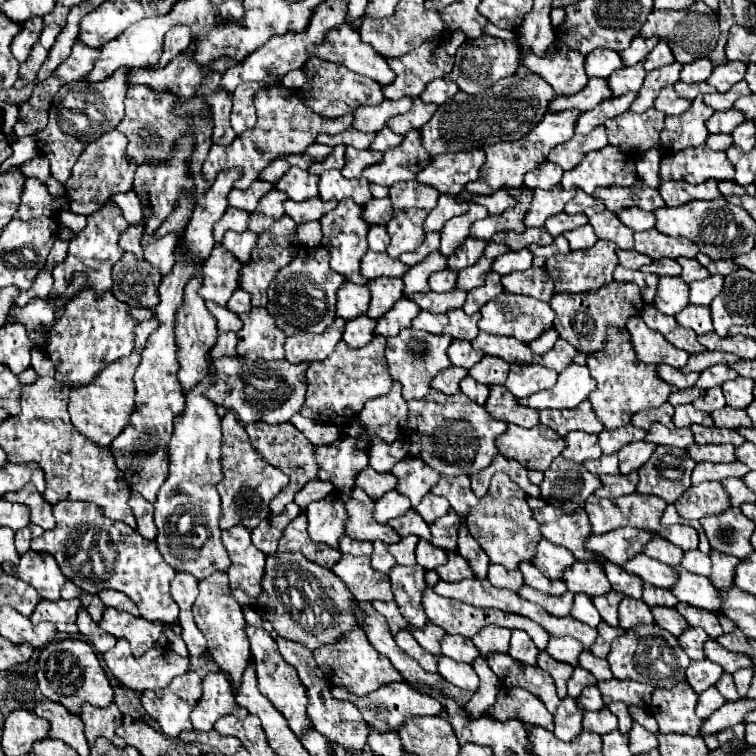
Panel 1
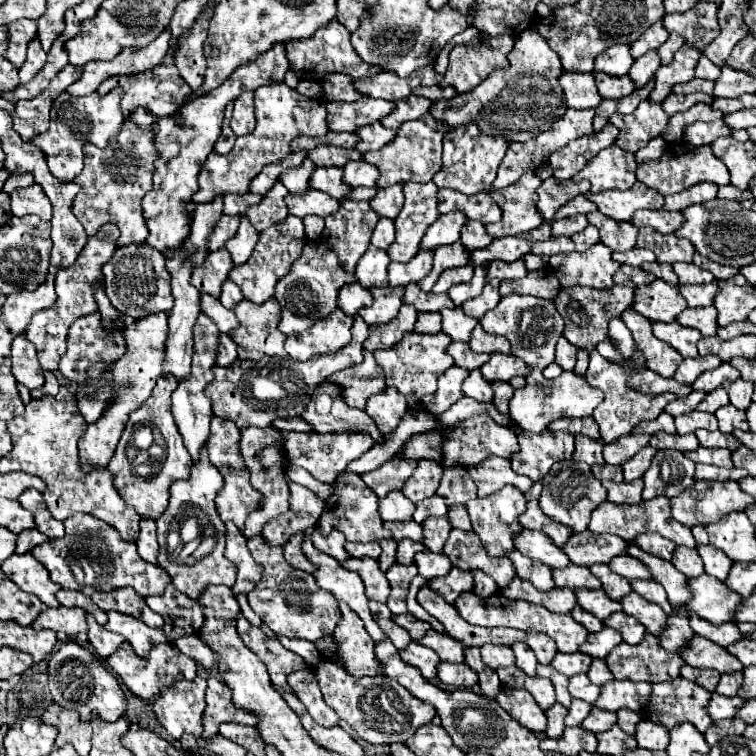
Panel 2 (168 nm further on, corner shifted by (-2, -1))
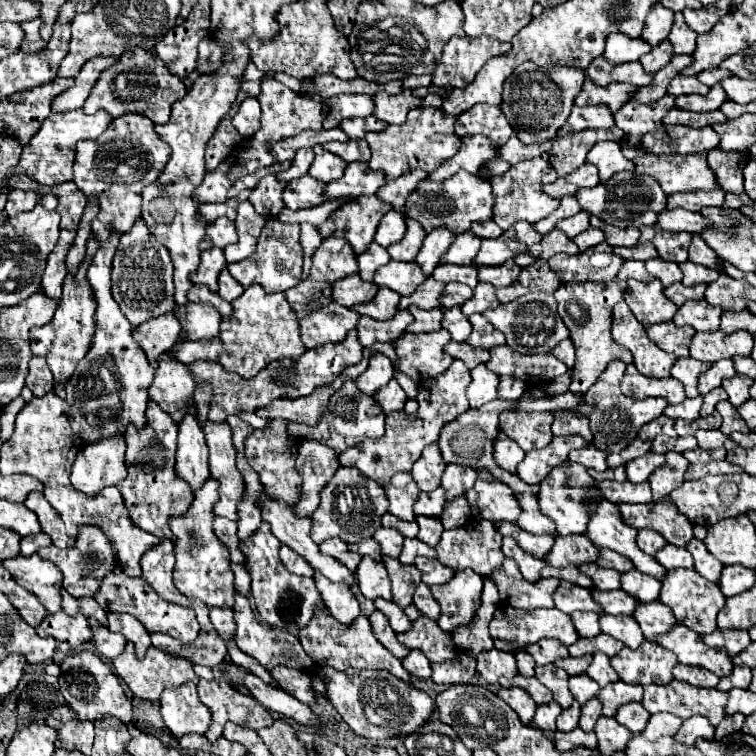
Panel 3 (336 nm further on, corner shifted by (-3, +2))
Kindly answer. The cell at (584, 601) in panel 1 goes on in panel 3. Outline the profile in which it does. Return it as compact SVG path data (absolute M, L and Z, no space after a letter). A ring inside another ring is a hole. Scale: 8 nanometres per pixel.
M574 612L570 614L576 630L580 636L586 636L586 638L592 638L600 632L600 624L598 624L598 614L594 612Z

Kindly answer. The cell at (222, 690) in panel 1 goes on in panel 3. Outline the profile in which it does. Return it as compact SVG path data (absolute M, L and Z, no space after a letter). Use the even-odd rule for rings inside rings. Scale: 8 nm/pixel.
M200 680L198 696L212 712L212 726L206 732L208 740L218 740L228 720L252 730L266 728L274 722L270 712L262 704L258 704L252 696L240 694L228 682Z

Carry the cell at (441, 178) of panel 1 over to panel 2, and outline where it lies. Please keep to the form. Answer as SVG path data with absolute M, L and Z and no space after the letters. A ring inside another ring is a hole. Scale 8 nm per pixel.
M473 121L469 125L459 125L459 129L451 129L443 139L443 169L435 173L433 183L437 187L461 191L465 195L487 191L495 181L497 169L505 157L505 149L507 149L505 137L501 135L491 137L487 133L481 133L479 125L473 125Z

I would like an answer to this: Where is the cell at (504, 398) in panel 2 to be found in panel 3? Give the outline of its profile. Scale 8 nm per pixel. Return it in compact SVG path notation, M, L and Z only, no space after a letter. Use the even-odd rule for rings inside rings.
M502 378L498 384L498 398L502 400L518 400L526 390L526 382L518 378Z

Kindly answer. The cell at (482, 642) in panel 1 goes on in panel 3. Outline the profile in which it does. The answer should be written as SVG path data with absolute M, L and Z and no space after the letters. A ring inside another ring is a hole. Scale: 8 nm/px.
M492 648L492 650L480 652L476 656L476 662L478 662L478 672L490 684L498 684L500 676L506 676L510 680L510 678L514 678L514 674L518 674L516 658L510 652L502 652L502 650Z

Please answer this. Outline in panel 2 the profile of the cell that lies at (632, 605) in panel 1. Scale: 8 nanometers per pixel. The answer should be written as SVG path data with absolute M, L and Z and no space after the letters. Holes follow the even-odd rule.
M617 611L617 613L609 615L609 617L603 621L603 625L617 629L617 631L621 633L623 641L629 643L629 645L637 645L637 643L643 639L643 635L647 633L641 623L637 623L633 617L625 615L623 611Z

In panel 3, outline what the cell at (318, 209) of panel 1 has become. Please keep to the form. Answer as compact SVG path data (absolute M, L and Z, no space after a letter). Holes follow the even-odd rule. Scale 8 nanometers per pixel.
M310 176L296 178L294 182L288 182L284 190L284 206L290 210L300 210L300 208L312 208L322 202L326 202L324 196L324 182L318 182Z

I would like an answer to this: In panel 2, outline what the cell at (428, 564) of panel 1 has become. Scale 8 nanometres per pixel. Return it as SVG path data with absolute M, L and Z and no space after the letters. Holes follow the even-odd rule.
M427 551L427 553L417 553L415 565L417 565L417 569L419 569L419 575L425 577L427 581L433 579L433 577L443 577L443 575L447 575L449 569L451 569L451 561L449 561L443 553L437 555L437 553L431 553L431 551Z

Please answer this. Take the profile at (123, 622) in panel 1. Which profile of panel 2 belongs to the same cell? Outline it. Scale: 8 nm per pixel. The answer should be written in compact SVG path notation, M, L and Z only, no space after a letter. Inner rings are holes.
M113 611L113 613L107 613L107 615L109 615L109 621L107 621L105 629L123 635L131 643L133 651L139 657L147 657L149 651L151 651L151 647L155 645L151 641L153 629L149 629L147 625L141 625L141 621L137 621L135 617L125 617L125 613Z

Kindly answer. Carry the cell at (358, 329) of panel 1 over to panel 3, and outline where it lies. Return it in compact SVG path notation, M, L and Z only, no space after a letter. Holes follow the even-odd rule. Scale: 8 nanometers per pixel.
M354 328L338 344L322 344L316 348L308 348L300 358L272 360L254 378L240 378L240 374L224 370L218 362L194 362L194 364L190 364L190 370L194 374L196 384L208 382L214 388L214 398L210 404L208 418L212 422L224 422L232 414L256 412L258 408L266 408L278 398L294 400L294 398L308 396L308 394L312 394L314 388L332 382L346 366L358 364L360 360L362 360L362 344L358 342L358 332Z

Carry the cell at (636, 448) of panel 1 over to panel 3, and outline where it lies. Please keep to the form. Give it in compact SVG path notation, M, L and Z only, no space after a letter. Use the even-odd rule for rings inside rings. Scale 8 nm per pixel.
M648 452L640 458L634 458L626 464L626 474L628 474L628 480L630 482L644 482L648 480L648 476L658 468L662 466L664 462L664 454L656 454L656 452Z

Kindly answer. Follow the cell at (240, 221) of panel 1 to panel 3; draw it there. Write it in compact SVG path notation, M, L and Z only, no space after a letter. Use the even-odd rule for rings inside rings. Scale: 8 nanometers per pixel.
M218 218L216 222L208 224L208 230L206 230L206 240L202 242L202 250L206 248L226 248L228 244L234 244L238 242L238 234L236 234L236 226L232 220L228 218Z

